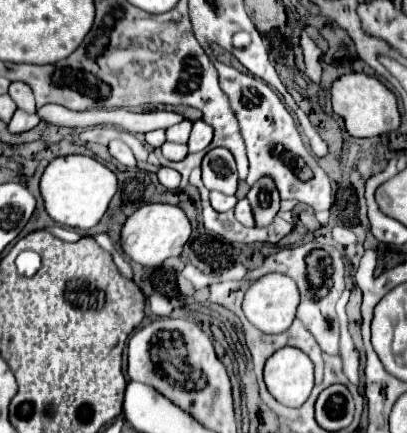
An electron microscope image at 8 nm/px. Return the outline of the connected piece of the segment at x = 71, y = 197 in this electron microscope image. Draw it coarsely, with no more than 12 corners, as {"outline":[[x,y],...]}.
{"outline":[[95,157],[53,159],[41,177],[51,219],[91,229],[117,193]]}

